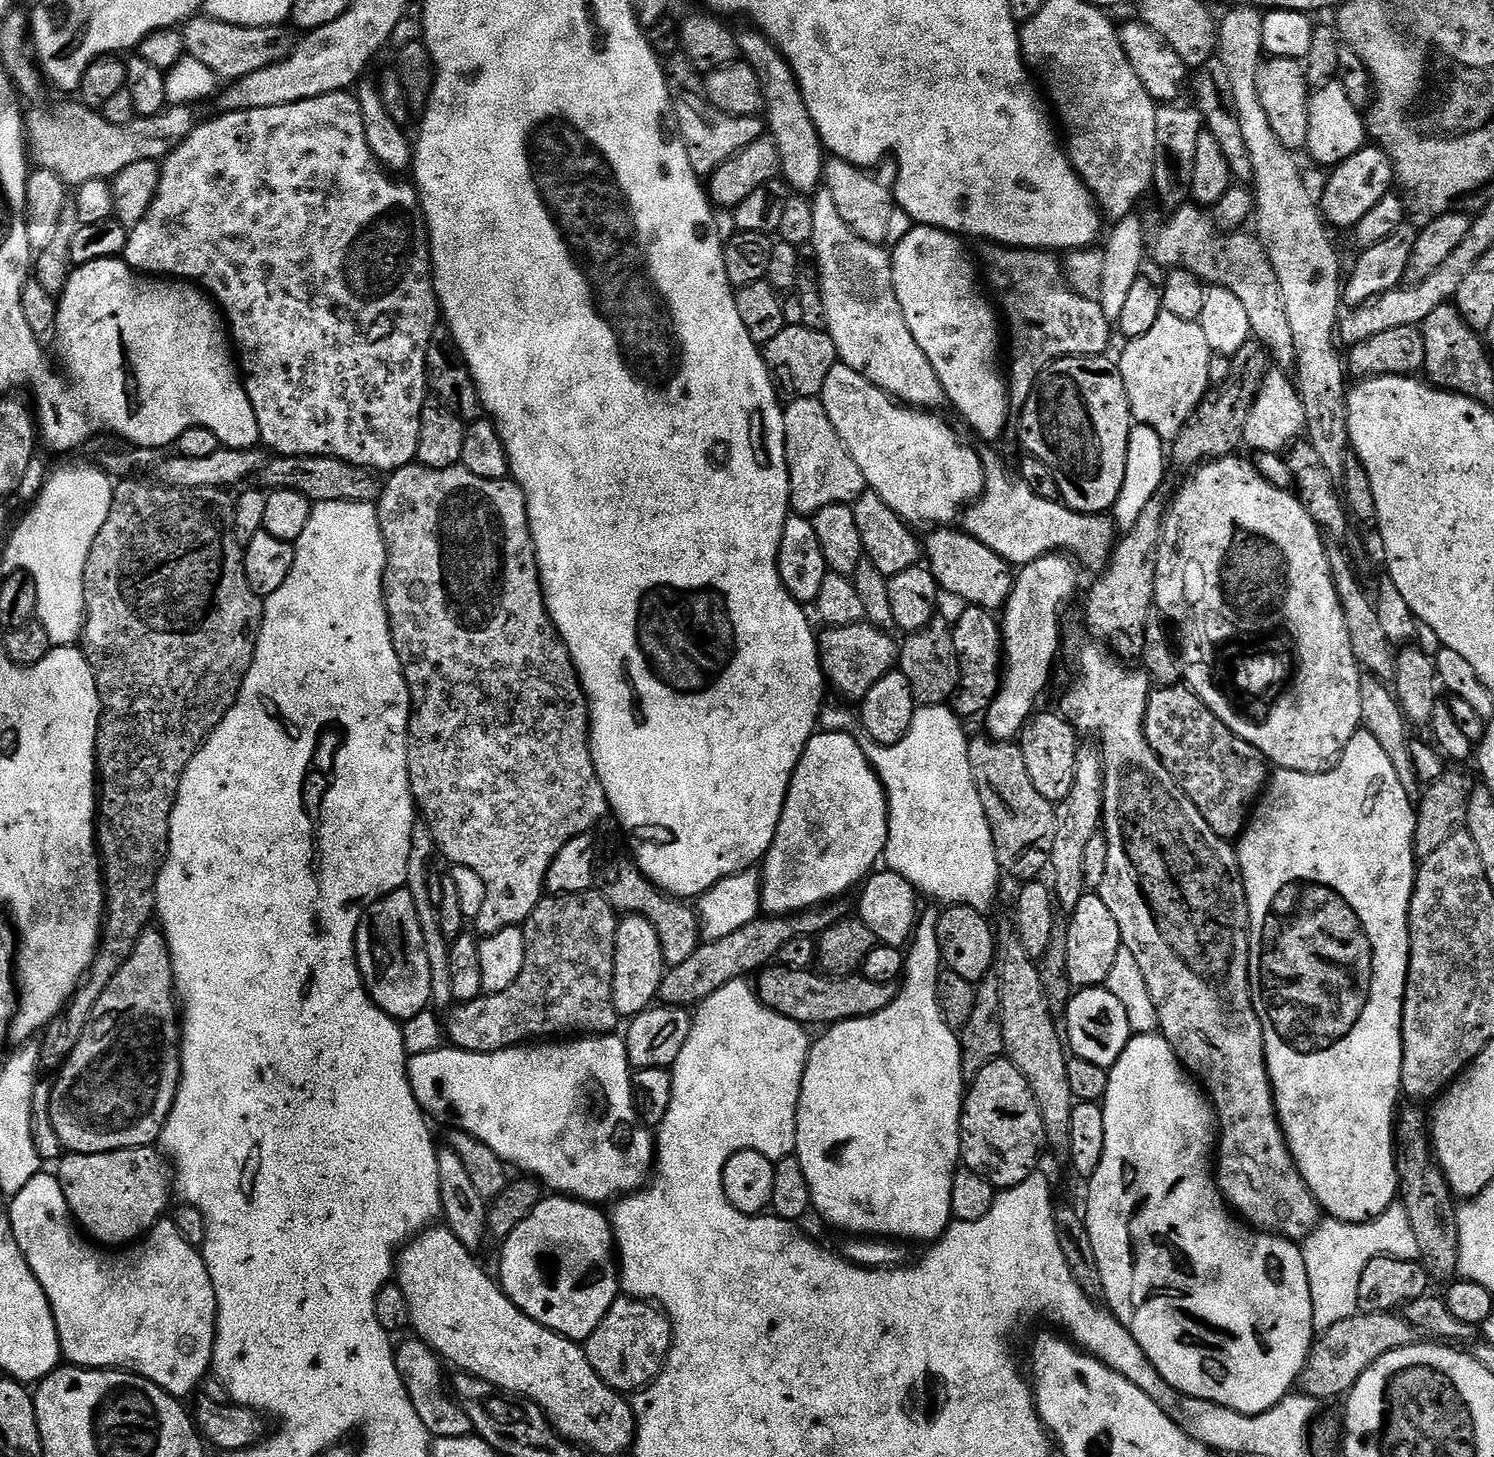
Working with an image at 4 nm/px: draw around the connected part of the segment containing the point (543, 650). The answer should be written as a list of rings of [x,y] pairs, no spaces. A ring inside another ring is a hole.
[[[413,462],[407,464],[405,468],[398,469],[397,472],[391,473],[383,481],[380,498],[375,501],[374,507],[376,509],[376,517],[380,523],[380,529],[382,530],[384,545],[388,551],[388,561],[384,567],[384,608],[388,612],[394,650],[398,654],[398,662],[404,671],[404,677],[408,683],[410,698],[412,699],[412,717],[408,719],[408,773],[410,774],[410,790],[412,791],[412,797],[416,800],[419,815],[422,817],[423,823],[427,824],[430,834],[434,838],[436,852],[439,855],[444,855],[448,859],[447,863],[449,865],[470,866],[470,870],[474,870],[474,874],[478,874],[478,878],[486,884],[486,902],[482,902],[482,910],[478,910],[474,921],[474,927],[476,927],[474,932],[480,938],[493,936],[507,928],[523,926],[528,921],[532,911],[538,907],[541,900],[545,899],[544,883],[546,882],[546,870],[550,870],[550,862],[554,862],[554,854],[558,854],[558,850],[562,850],[562,846],[566,846],[566,842],[570,842],[570,838],[578,838],[579,836],[591,833],[603,821],[600,819],[604,815],[606,817],[609,815],[608,799],[602,790],[602,782],[596,777],[596,767],[592,761],[588,700],[584,697],[584,688],[580,685],[580,676],[577,674],[574,662],[570,658],[568,647],[564,645],[564,639],[558,634],[558,630],[550,618],[548,607],[544,601],[544,591],[540,586],[540,571],[536,565],[536,551],[534,550],[530,526],[528,525],[528,507],[526,506],[524,491],[516,485],[515,480],[511,478],[507,480],[478,478],[478,474],[470,474],[470,470],[466,470],[462,466],[455,468],[427,468],[425,464]]]

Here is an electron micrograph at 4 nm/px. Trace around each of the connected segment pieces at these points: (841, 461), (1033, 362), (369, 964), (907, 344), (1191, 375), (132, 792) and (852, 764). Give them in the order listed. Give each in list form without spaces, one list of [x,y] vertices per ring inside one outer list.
[[[819,399],[793,400],[784,408],[784,445],[790,478],[790,508],[793,513],[811,517],[831,504],[853,505],[865,492],[866,485],[858,462],[850,458],[838,438]]]
[[[1003,246],[985,248],[988,249],[984,252],[982,272],[988,275],[991,295],[1006,325],[1008,402],[1019,410],[1026,406],[1038,378],[1053,360],[1061,360],[1063,356],[1105,355],[1112,340],[1113,325],[1106,314],[1102,314],[1099,300],[1082,298],[1070,290],[1061,261],[1051,251]]]
[[[407,890],[383,896],[364,910],[364,917],[360,919],[356,931],[356,965],[360,968],[360,977],[364,980],[364,989],[370,999],[397,1022],[405,1022],[422,1014],[432,1004],[430,961],[426,958],[426,946],[422,938],[422,926],[418,926],[414,898]]]
[[[820,190],[811,197],[811,201],[814,206],[814,238],[810,248],[811,251],[816,251],[817,258],[815,257],[815,259],[818,261],[818,279],[822,302],[824,303],[824,328],[828,333],[828,337],[834,342],[839,363],[850,366],[850,370],[858,370],[858,374],[862,374],[862,378],[866,378],[871,384],[878,386],[883,392],[888,393],[893,400],[901,404],[919,406],[925,410],[939,409],[939,404],[943,405],[946,397],[942,386],[938,382],[938,374],[934,374],[934,366],[930,366],[926,354],[922,354],[922,346],[918,346],[918,342],[914,342],[914,334],[910,334],[910,326],[906,326],[902,306],[898,306],[898,294],[894,290],[894,278],[892,277],[891,255],[887,251],[883,252],[885,249],[881,245],[866,242],[862,238],[858,238],[858,234],[854,234],[854,230],[850,230],[850,226],[842,218],[842,214],[838,214],[838,206],[834,206],[834,194],[830,194],[827,190]]]
[[[1159,311],[1150,328],[1130,341],[1118,356],[1117,368],[1131,404],[1133,421],[1148,425],[1165,440],[1173,440],[1184,428],[1209,391],[1212,351],[1199,321]]]
[[[140,478],[121,479],[113,490],[113,504],[110,514],[98,531],[98,536],[90,548],[86,558],[84,574],[85,617],[82,635],[82,651],[88,658],[88,665],[96,679],[100,691],[100,725],[96,731],[96,770],[98,773],[98,815],[96,817],[96,843],[100,853],[100,862],[104,873],[104,898],[106,911],[104,926],[100,934],[100,948],[87,976],[80,981],[76,992],[69,998],[68,1004],[48,1023],[39,1037],[40,1067],[47,1070],[58,1070],[70,1058],[74,1046],[86,1034],[86,1026],[92,1017],[94,1006],[98,1006],[98,998],[102,998],[102,990],[114,982],[114,974],[126,966],[130,954],[134,954],[134,946],[140,935],[153,923],[156,915],[156,883],[164,861],[168,859],[168,831],[172,811],[176,805],[178,794],[182,791],[184,772],[189,768],[194,754],[200,751],[208,737],[221,727],[226,713],[240,699],[240,688],[244,685],[246,674],[252,665],[256,653],[256,643],[260,627],[264,621],[264,600],[254,590],[250,590],[250,582],[246,578],[244,565],[244,549],[234,534],[233,497],[219,488],[199,488],[198,490],[182,490],[166,488],[155,483],[143,484]]]
[[[817,731],[809,738],[798,766],[792,771],[774,842],[762,861],[760,907],[765,913],[787,916],[827,905],[843,892],[855,889],[881,863],[888,837],[888,801],[863,745],[850,733]]]

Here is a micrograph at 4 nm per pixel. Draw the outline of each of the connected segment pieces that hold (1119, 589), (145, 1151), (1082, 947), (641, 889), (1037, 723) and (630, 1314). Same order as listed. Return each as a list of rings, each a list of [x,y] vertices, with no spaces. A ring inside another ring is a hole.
[[[1152,499],[1142,510],[1134,530],[1123,533],[1113,547],[1108,567],[1099,573],[1084,604],[1084,620],[1097,641],[1103,642],[1117,656],[1132,662],[1143,657],[1146,618],[1153,611],[1156,591],[1156,555],[1160,549],[1160,531],[1164,525],[1165,505]]]
[[[155,1147],[123,1148],[106,1154],[73,1152],[65,1155],[59,1161],[58,1167],[60,1167],[58,1179],[62,1186],[62,1194],[66,1194],[72,1219],[97,1245],[131,1245],[147,1236],[148,1231],[167,1213],[164,1211],[168,1208],[168,1196],[170,1200],[170,1168],[165,1157]]]
[[[1085,894],[1078,906],[1074,906],[1069,920],[1072,921],[1069,922],[1068,932],[1064,936],[1068,981],[1076,990],[1107,985],[1108,975],[1121,946],[1120,931],[1118,922],[1114,922],[1114,914],[1110,914],[1110,909],[1106,902],[1102,902],[1099,894]]]
[[[604,826],[597,827],[594,832],[596,842],[596,879],[595,887],[600,895],[604,896],[606,902],[618,914],[624,916],[641,916],[658,930],[658,938],[662,942],[662,954],[664,963],[668,968],[678,966],[678,962],[686,962],[690,954],[699,948],[702,943],[701,931],[698,927],[697,913],[687,908],[685,901],[673,898],[666,892],[660,891],[651,880],[647,880],[637,870],[631,859],[620,857],[616,849],[616,836],[607,832]]]
[[[1055,711],[1039,712],[1028,717],[1024,729],[1019,734],[1018,743],[1022,750],[1022,758],[1026,758],[1026,774],[1030,774],[1030,782],[1034,782],[1034,790],[1038,790],[1042,798],[1046,798],[1055,806],[1066,798],[1066,794],[1070,794],[1070,786],[1074,782],[1078,733]]]
[[[621,1295],[606,1310],[606,1318],[598,1322],[594,1334],[590,1334],[583,1345],[584,1353],[590,1358],[590,1366],[614,1391],[621,1394],[635,1394],[648,1387],[664,1368],[668,1352],[672,1348],[672,1321],[664,1309],[646,1300],[633,1300]]]

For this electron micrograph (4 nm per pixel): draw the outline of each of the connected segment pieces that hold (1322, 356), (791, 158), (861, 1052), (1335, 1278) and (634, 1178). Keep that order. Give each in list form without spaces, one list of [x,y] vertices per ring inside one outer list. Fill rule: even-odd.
[[[1245,6],[1230,9],[1224,17],[1219,17],[1216,50],[1226,66],[1246,151],[1250,153],[1250,162],[1254,162],[1251,178],[1256,197],[1254,232],[1260,245],[1268,251],[1274,274],[1278,274],[1278,286],[1282,286],[1286,315],[1294,333],[1294,383],[1302,398],[1302,410],[1306,410],[1306,442],[1314,446],[1326,470],[1334,478],[1340,478],[1350,454],[1350,384],[1344,381],[1346,360],[1338,347],[1338,317],[1342,312],[1340,256],[1328,237],[1329,229],[1317,201],[1314,196],[1312,200],[1311,190],[1304,185],[1304,176],[1292,157],[1295,156],[1293,149],[1282,146],[1282,141],[1278,134],[1274,134],[1266,118],[1266,109],[1258,99],[1258,66],[1265,55],[1263,21],[1264,12],[1259,8]]]
[[[752,26],[747,27],[736,32],[736,41],[743,63],[748,64],[754,74],[758,74],[758,82],[762,86],[766,132],[778,146],[782,179],[793,193],[815,193],[824,178],[826,149],[810,118],[810,110],[806,110],[806,98],[802,98],[802,90],[794,78],[794,70],[783,54],[763,32]]]
[[[935,911],[928,912],[919,917],[914,933],[915,939],[920,939],[920,944],[913,943],[907,949],[904,958],[904,975],[902,983],[899,985],[894,1002],[890,1002],[890,1006],[886,1006],[886,1010],[882,1010],[873,1016],[866,1018],[858,1018],[856,1020],[843,1020],[840,1024],[833,1024],[825,1027],[820,1037],[811,1041],[808,1050],[808,1061],[806,1062],[806,1070],[802,1078],[802,1090],[800,1091],[800,1101],[798,1102],[798,1114],[796,1115],[796,1151],[794,1153],[797,1160],[802,1166],[802,1174],[806,1174],[806,1182],[810,1186],[810,1194],[812,1195],[812,1208],[820,1211],[820,1216],[828,1224],[833,1224],[840,1232],[853,1232],[856,1238],[896,1238],[892,1236],[901,1236],[904,1240],[928,1240],[927,1242],[935,1242],[940,1239],[940,1235],[947,1230],[949,1224],[952,1223],[954,1217],[952,1207],[950,1206],[950,1190],[954,1186],[954,1178],[958,1171],[958,1165],[961,1163],[960,1154],[960,1113],[964,1110],[964,1097],[966,1095],[966,1081],[964,1071],[962,1070],[962,1054],[960,1053],[959,1035],[944,1020],[944,1016],[940,1013],[940,1003],[936,997],[936,987],[938,986],[938,978],[942,971],[942,961],[940,958],[940,947],[938,946],[938,934],[936,933],[936,917]]]
[[[1397,1202],[1391,1204],[1382,1215],[1368,1220],[1365,1224],[1347,1224],[1345,1220],[1321,1219],[1314,1231],[1302,1242],[1304,1261],[1306,1262],[1306,1278],[1310,1282],[1310,1294],[1314,1306],[1314,1329],[1317,1333],[1330,1330],[1334,1322],[1342,1322],[1342,1318],[1350,1318],[1358,1311],[1358,1278],[1362,1270],[1366,1270],[1366,1262],[1379,1256],[1393,1256],[1403,1260],[1420,1260],[1418,1238],[1414,1238],[1414,1230],[1410,1230],[1410,1218],[1404,1205]]]
[[[592,1034],[587,1038],[568,1038],[563,1042],[536,1042],[531,1046],[503,1048],[497,1052],[463,1052],[461,1048],[455,1046],[441,1046],[413,1055],[409,1059],[408,1081],[414,1090],[414,1098],[420,1103],[421,1110],[433,1121],[441,1120],[444,1124],[452,1124],[448,1126],[478,1138],[478,1142],[494,1150],[494,1154],[498,1154],[498,1158],[503,1160],[505,1165],[513,1169],[521,1168],[524,1171],[521,1173],[539,1180],[545,1189],[552,1188],[548,1190],[553,1193],[571,1196],[574,1200],[584,1200],[587,1204],[604,1206],[617,1198],[639,1192],[649,1183],[654,1172],[656,1141],[653,1129],[640,1119],[636,1109],[636,1099],[632,1089],[633,1071],[632,1065],[628,1062],[626,1046],[619,1035]]]

